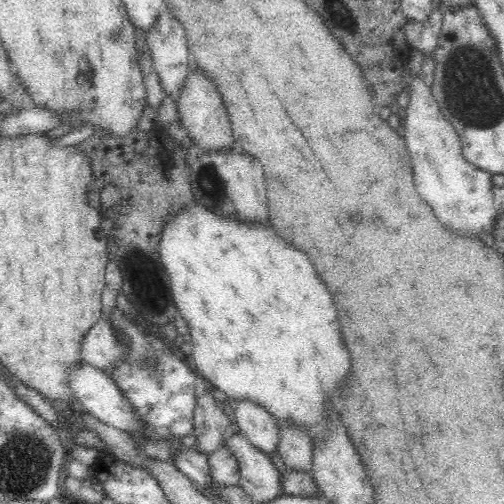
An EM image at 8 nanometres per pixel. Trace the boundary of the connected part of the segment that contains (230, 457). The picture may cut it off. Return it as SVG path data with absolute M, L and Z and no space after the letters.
M222 444L209 456L210 479L219 486L240 485L237 459L226 444Z

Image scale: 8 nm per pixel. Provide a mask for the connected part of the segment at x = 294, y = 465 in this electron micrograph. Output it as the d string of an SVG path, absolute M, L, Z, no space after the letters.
M282 424L279 426L278 452L290 469L310 471L312 468L311 437L302 425Z

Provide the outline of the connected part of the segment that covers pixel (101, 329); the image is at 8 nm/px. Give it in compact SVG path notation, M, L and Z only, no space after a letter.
M102 314L82 337L80 351L84 362L104 371L115 367L125 353L125 346L115 335L107 315Z

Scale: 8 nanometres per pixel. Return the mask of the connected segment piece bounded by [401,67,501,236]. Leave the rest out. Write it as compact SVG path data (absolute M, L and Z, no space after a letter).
M407 67L402 84L408 90L409 102L402 111L401 123L418 194L432 206L438 220L448 228L470 236L478 236L482 232L492 235L501 212L493 203L492 174L464 158L458 132L441 113L431 87L419 75L411 74Z

